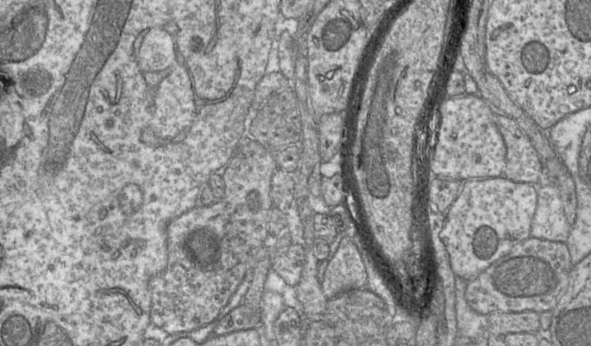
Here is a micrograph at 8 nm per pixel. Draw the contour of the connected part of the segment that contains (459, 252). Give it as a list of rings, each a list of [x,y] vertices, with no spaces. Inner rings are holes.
[[[505,176],[466,182],[446,214],[440,233],[454,274],[471,281],[492,263],[528,239],[537,206],[532,184],[514,182]]]

